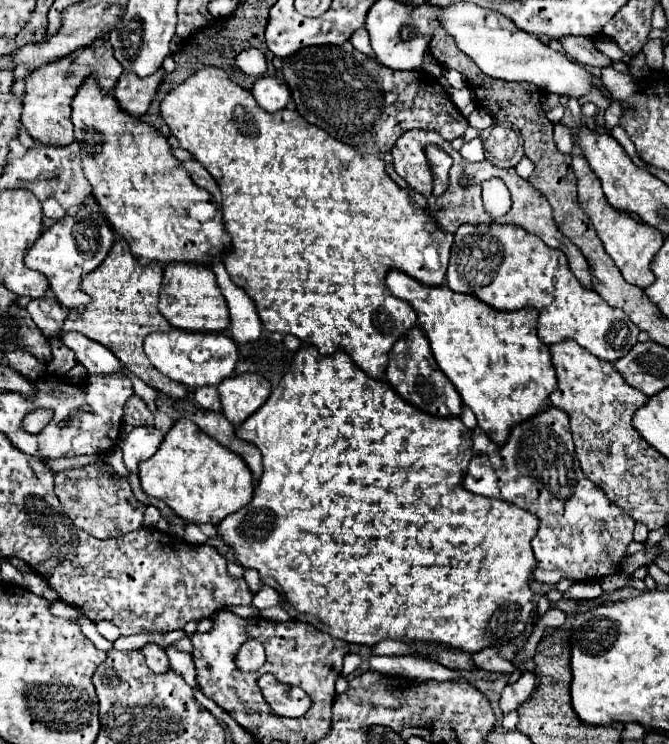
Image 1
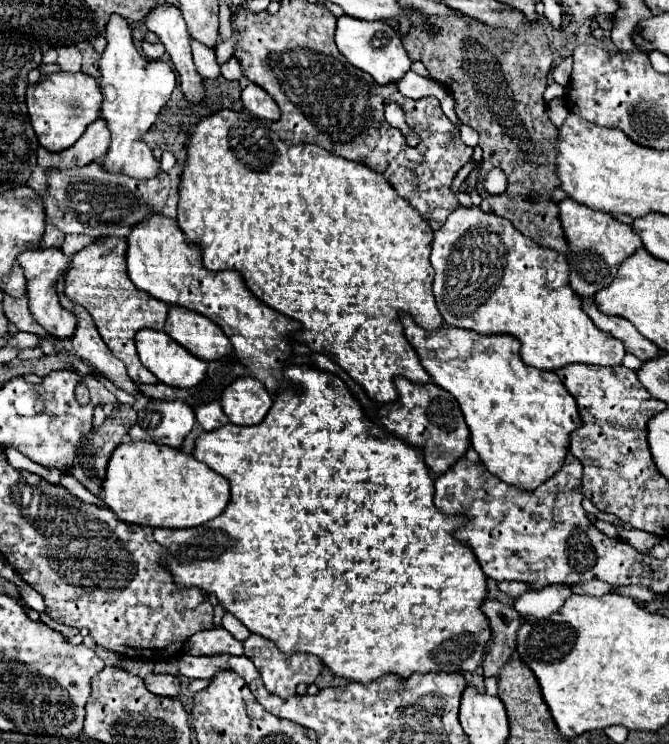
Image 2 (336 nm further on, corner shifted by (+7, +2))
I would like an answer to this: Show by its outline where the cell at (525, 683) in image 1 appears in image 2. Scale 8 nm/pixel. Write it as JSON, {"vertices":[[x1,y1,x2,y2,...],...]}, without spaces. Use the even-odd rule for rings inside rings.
{"vertices":[[488,598,482,606,484,614,490,620,490,628,494,634,494,642,490,644,490,650,484,658,484,676,486,678,498,678,502,666,510,660,510,656,516,650,516,636,522,626,522,616,516,608,504,606,492,598]]}

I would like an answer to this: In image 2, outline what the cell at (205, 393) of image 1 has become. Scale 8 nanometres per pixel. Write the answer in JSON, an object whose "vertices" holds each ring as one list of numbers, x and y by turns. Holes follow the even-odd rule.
{"vertices":[[218,402,198,406,196,408,196,420,204,430,214,430,214,428,220,428,222,424,228,422,228,418,222,412,222,406]]}

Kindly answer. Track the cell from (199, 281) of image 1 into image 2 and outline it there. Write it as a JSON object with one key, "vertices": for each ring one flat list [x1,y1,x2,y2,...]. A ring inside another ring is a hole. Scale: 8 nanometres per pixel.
{"vertices":[[170,306,164,332,202,360,218,360,232,352,232,344,222,328,188,308]]}

